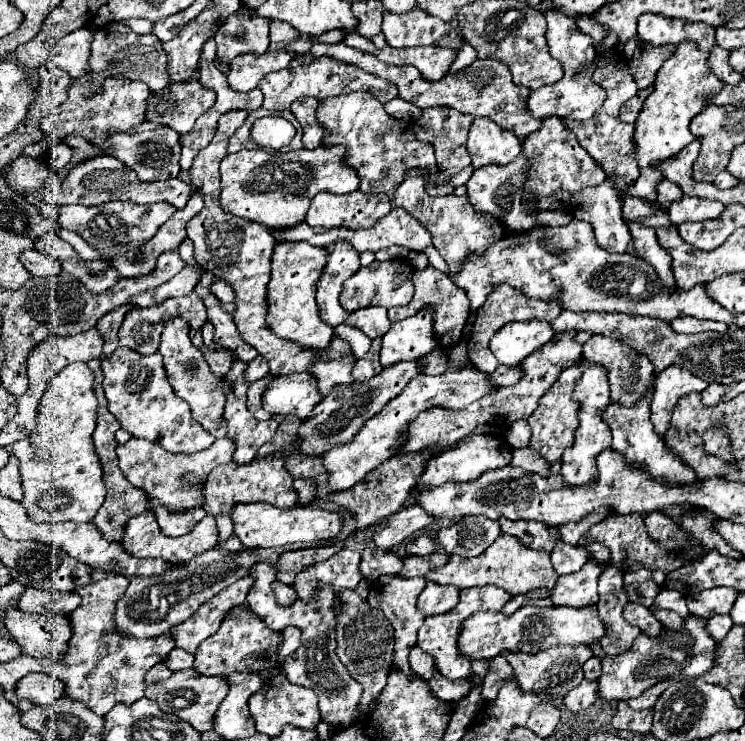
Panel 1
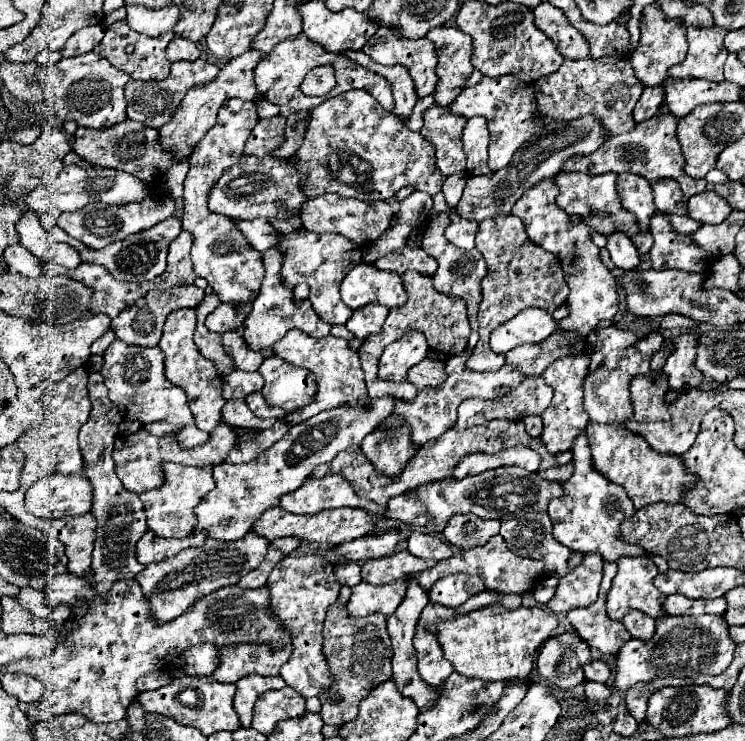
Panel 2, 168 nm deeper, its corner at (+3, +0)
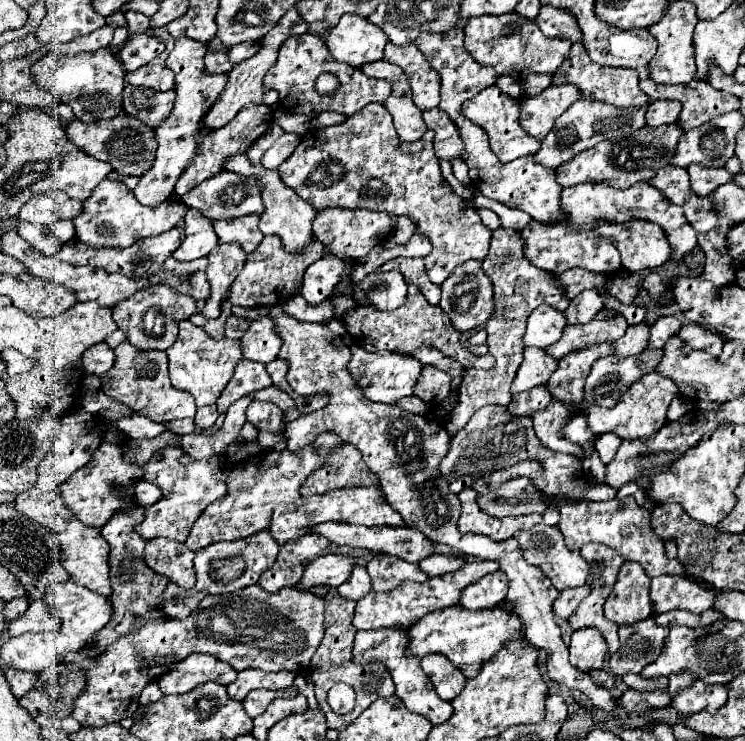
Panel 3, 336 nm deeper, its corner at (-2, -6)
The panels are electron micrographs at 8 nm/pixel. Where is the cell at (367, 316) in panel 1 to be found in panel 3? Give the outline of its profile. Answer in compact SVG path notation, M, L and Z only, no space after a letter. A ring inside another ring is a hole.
M398 271L370 273L360 281L360 287L366 291L368 301L378 311L394 311L406 303L408 285Z

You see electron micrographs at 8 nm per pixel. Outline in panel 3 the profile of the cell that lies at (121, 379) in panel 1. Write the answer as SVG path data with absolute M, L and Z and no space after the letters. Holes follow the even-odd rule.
M124 341L114 349L114 353L116 361L112 369L102 377L102 391L108 397L124 403L126 407L132 409L132 413L144 415L156 423L168 423L174 419L196 415L192 395L172 387L168 377L168 357L164 351L140 351L128 341Z

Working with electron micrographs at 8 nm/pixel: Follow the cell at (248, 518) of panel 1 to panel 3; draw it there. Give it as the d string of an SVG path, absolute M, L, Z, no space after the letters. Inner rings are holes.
M320 523L320 527L312 527L312 533L324 535L334 545L348 545L348 547L360 547L376 553L396 555L410 563L418 563L420 559L432 555L432 541L422 531L412 527L386 527L386 525L364 527L364 525L350 525L350 523Z

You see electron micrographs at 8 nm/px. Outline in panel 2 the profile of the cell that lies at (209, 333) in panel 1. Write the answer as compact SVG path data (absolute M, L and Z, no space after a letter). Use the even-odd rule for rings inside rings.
M221 303L205 321L207 329L212 332L225 333L228 331L237 331L243 327L245 319L251 313L251 303L245 307L237 309L237 305L233 303Z

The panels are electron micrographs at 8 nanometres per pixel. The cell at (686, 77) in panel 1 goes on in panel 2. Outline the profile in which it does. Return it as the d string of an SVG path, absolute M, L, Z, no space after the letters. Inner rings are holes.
M713 25L713 27L689 27L687 41L689 51L687 59L669 69L669 77L699 77L709 81L723 81L723 65L727 59L727 49L723 39L729 31Z

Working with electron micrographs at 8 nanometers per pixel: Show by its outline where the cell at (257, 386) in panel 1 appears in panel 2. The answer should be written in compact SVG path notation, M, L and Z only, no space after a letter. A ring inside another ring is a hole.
M251 393L251 397L247 397L245 401L247 401L249 409L251 409L257 417L261 417L261 419L269 419L269 417L273 417L273 419L283 419L283 417L285 417L285 411L283 411L283 409L269 407L269 405L265 403L265 399L263 399L261 393Z

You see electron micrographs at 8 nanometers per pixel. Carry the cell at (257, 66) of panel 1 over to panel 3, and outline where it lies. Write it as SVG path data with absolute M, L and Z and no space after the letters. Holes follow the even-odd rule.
M178 37L172 53L166 59L166 65L172 67L176 75L176 103L174 109L170 111L170 117L156 129L156 139L158 139L158 149L156 149L156 159L154 165L150 167L148 175L144 175L134 189L136 199L142 205L158 205L166 201L174 193L176 179L184 173L184 167L196 159L196 151L200 143L204 141L204 135L210 133L208 127L204 127L204 115L212 109L220 93L224 91L228 83L228 75L206 75L204 73L204 56L207 52L207 43L194 41L188 37Z

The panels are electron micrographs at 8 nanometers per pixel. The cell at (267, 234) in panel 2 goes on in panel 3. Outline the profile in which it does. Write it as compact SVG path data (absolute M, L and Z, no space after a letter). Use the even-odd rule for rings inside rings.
M246 215L232 221L214 221L214 231L218 235L218 243L236 241L240 247L250 253L260 245L260 229L258 215Z

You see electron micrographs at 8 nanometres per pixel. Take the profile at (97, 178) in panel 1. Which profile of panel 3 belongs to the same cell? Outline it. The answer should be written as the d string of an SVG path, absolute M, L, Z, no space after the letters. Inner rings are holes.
M54 191L54 193L32 197L32 201L28 201L20 209L18 217L30 223L52 225L60 219L74 219L76 215L80 215L80 211L82 211L82 203L78 203L76 199L70 199L62 191Z

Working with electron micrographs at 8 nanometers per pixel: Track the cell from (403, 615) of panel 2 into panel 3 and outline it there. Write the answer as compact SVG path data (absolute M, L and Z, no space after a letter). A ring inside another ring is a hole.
M384 627L380 631L358 631L352 655L356 663L368 663L372 659L382 661L388 667L392 681L396 685L396 695L402 699L406 709L430 719L434 725L448 721L452 715L452 705L436 695L430 679L424 675L420 667L420 659L412 659L412 655L406 655L406 649L408 649L408 631L392 631Z

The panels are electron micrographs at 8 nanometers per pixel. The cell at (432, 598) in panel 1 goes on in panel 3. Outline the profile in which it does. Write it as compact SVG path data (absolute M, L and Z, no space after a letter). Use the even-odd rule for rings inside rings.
M496 571L486 575L484 579L478 579L476 583L470 583L460 593L458 605L470 611L490 609L490 607L496 607L506 597L506 591L508 591L506 575L502 571Z

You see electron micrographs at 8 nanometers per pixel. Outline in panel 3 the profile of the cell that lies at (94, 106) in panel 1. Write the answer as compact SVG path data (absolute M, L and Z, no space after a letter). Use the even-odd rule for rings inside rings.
M106 49L96 53L78 53L78 55L62 55L48 53L40 61L30 67L34 81L48 89L50 93L58 93L60 101L72 107L74 117L84 123L94 123L100 119L112 119L122 111L122 91L124 91L124 69L118 59Z

